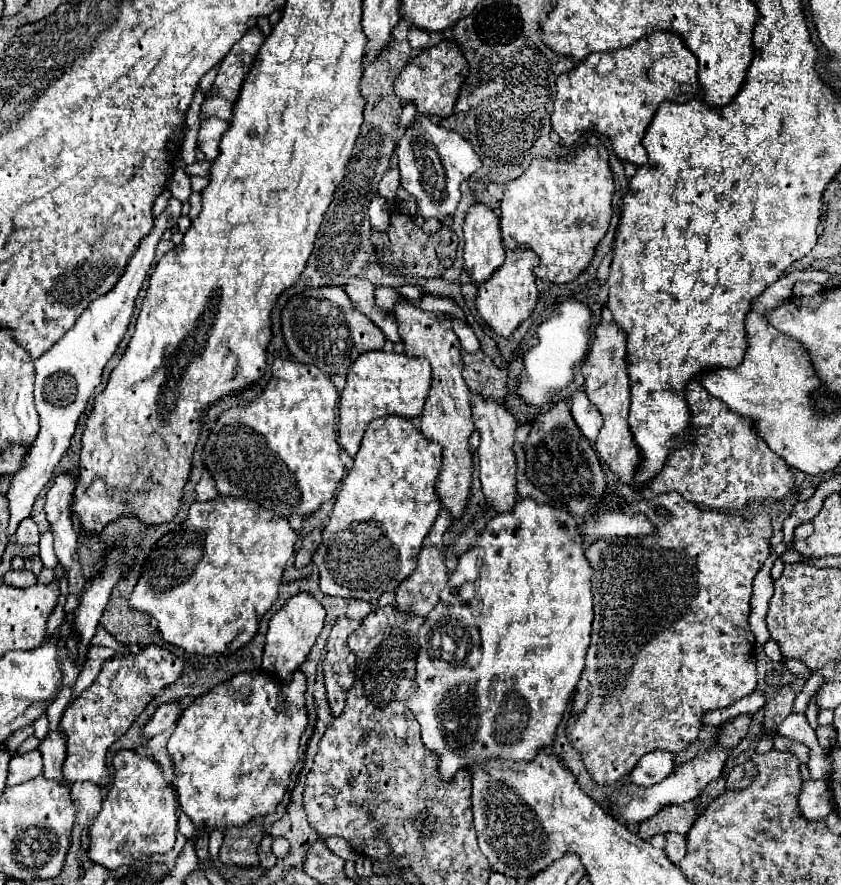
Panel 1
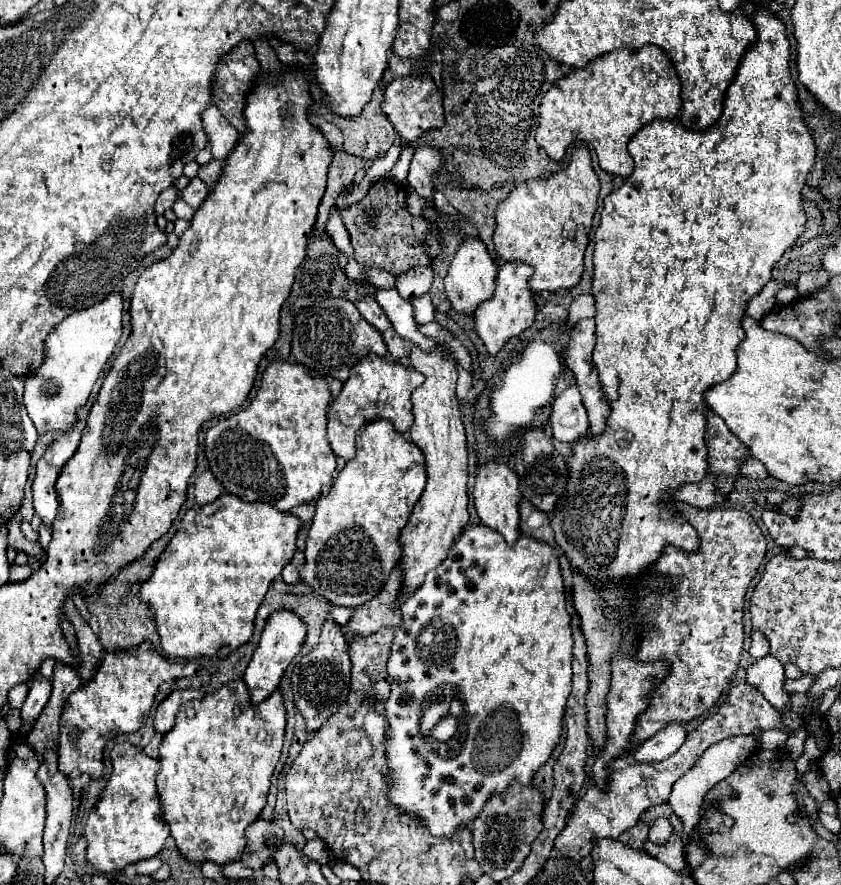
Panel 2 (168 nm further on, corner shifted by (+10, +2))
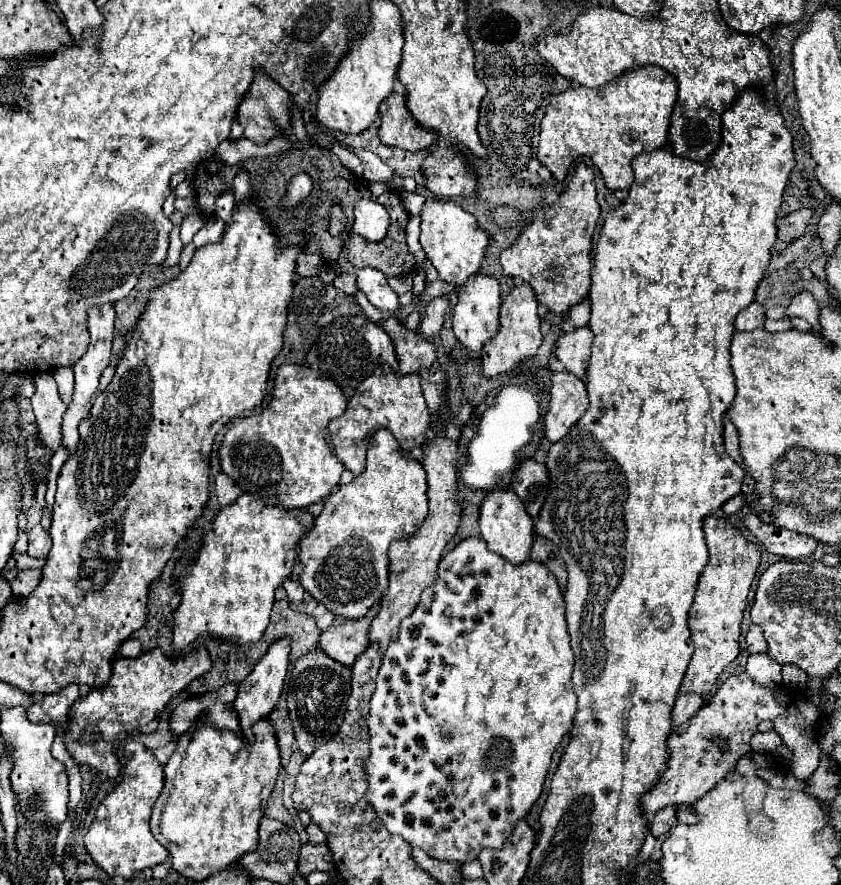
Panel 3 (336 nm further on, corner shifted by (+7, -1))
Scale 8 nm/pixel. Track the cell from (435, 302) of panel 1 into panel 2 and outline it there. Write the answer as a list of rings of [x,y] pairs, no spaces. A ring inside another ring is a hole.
[[[412,267],[404,275],[396,279],[396,289],[406,301],[414,301],[420,295],[428,293],[432,285],[432,269],[430,267]]]

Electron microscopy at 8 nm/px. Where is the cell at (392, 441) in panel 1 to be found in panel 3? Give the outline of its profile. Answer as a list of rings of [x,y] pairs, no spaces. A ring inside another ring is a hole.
[[[377,430],[371,440],[369,440],[369,448],[367,448],[367,468],[361,476],[357,476],[351,484],[347,486],[339,486],[339,492],[333,492],[327,500],[325,500],[325,506],[323,506],[323,512],[319,514],[319,518],[315,520],[313,528],[309,530],[309,534],[299,542],[299,562],[303,564],[303,572],[299,576],[299,582],[301,586],[319,602],[323,604],[329,612],[333,612],[335,616],[343,616],[343,618],[363,618],[363,614],[367,614],[367,610],[381,600],[383,592],[387,590],[387,568],[389,568],[389,560],[387,560],[387,550],[389,550],[389,544],[393,540],[401,540],[401,538],[411,538],[417,528],[423,524],[423,518],[427,514],[427,478],[425,478],[425,470],[423,466],[411,456],[411,452],[405,452],[397,440],[393,438],[393,434],[389,430]]]

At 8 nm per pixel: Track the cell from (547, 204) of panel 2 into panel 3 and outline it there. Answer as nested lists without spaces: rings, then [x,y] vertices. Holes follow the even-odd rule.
[[[579,162],[559,202],[545,206],[543,214],[539,214],[519,240],[499,256],[503,274],[527,282],[533,288],[535,298],[555,314],[567,314],[571,306],[583,302],[589,294],[591,240],[599,220],[595,194],[595,174],[585,162]]]

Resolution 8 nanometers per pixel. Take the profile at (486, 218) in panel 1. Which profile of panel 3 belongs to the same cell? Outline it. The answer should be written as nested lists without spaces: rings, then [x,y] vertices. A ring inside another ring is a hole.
[[[473,274],[465,288],[459,292],[459,300],[451,310],[451,322],[455,338],[459,340],[463,352],[467,354],[467,360],[479,360],[483,354],[483,346],[497,334],[499,328],[499,284],[495,278],[487,278],[481,274]]]

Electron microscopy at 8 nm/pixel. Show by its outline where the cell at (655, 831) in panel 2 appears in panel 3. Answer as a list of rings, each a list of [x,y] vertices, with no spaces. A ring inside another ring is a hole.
[[[665,806],[659,810],[651,820],[651,834],[657,838],[661,834],[667,834],[677,824],[677,806]]]

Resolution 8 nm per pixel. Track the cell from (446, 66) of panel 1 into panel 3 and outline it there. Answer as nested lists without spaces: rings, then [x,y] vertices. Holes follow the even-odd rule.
[[[389,94],[389,98],[379,104],[379,116],[379,138],[385,146],[417,152],[427,150],[431,142],[437,140],[437,132],[427,132],[411,118],[405,104],[405,96],[401,94]]]

